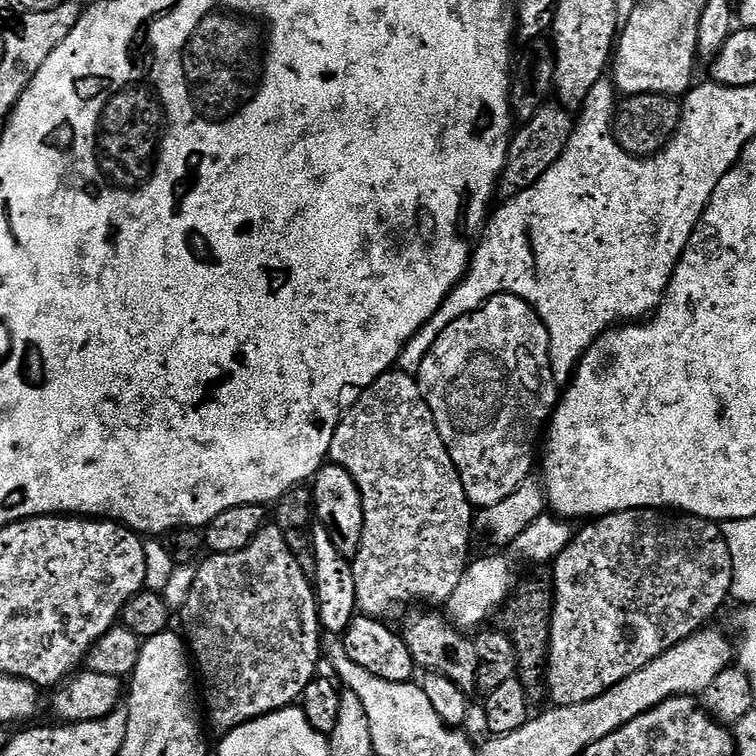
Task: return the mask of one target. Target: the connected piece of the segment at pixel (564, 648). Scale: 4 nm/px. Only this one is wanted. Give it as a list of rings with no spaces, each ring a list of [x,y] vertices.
[[[631,508],[621,512],[611,512],[609,516],[593,519],[584,529],[573,535],[571,542],[558,554],[551,565],[550,583],[552,585],[552,625],[550,626],[550,642],[548,643],[548,659],[546,661],[546,696],[553,705],[577,704],[590,702],[590,698],[598,698],[606,690],[618,686],[630,674],[642,670],[654,658],[658,658],[666,650],[670,650],[687,636],[701,631],[709,623],[708,620],[724,603],[729,603],[732,594],[732,559],[730,546],[724,537],[723,527],[717,521],[707,520],[701,516],[677,514],[672,510],[659,508]]]

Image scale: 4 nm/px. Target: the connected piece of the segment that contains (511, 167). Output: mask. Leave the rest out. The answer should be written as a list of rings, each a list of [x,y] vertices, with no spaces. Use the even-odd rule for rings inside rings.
[[[559,102],[545,103],[544,107],[538,110],[538,114],[530,118],[530,122],[520,124],[518,131],[508,142],[506,166],[502,170],[498,185],[499,199],[506,201],[522,194],[522,190],[530,190],[530,186],[534,186],[534,182],[538,182],[538,178],[542,178],[542,174],[546,174],[546,170],[550,170],[550,166],[558,162],[558,158],[562,158],[572,137],[573,127],[573,113]]]

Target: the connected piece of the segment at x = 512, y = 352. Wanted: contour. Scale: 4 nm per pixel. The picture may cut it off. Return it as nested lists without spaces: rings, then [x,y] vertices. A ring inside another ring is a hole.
[[[501,292],[498,296],[492,296],[481,308],[473,312],[467,312],[462,318],[450,322],[450,326],[446,326],[446,330],[442,330],[442,334],[438,334],[434,346],[430,346],[430,350],[422,362],[418,379],[422,390],[422,398],[426,398],[430,410],[434,414],[434,422],[438,426],[438,434],[442,438],[442,442],[446,446],[446,450],[450,454],[458,474],[462,478],[462,486],[466,490],[468,500],[472,503],[473,509],[487,510],[490,506],[502,502],[502,498],[510,498],[510,494],[514,494],[514,490],[518,490],[518,486],[522,486],[522,482],[533,475],[532,463],[535,460],[537,463],[538,460],[536,439],[539,436],[541,439],[542,433],[545,431],[546,425],[551,421],[552,414],[555,412],[558,403],[558,385],[552,373],[552,363],[550,362],[550,338],[540,315],[522,298],[511,296],[508,292]]]

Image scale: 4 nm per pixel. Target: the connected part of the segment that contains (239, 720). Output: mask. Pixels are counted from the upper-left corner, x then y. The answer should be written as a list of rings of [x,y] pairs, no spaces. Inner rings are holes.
[[[265,526],[252,539],[250,546],[246,546],[234,554],[205,555],[199,561],[198,567],[196,568],[194,586],[190,588],[190,594],[184,603],[182,615],[184,615],[185,620],[182,632],[186,637],[191,659],[198,669],[199,679],[202,681],[202,704],[206,709],[207,719],[208,716],[212,719],[213,726],[220,731],[220,734],[233,732],[238,726],[242,726],[250,720],[258,719],[260,716],[269,715],[281,708],[295,705],[300,697],[303,696],[308,683],[316,679],[318,675],[318,669],[316,667],[320,664],[320,656],[322,660],[322,640],[320,644],[322,629],[320,627],[320,619],[318,618],[318,610],[316,609],[316,590],[310,576],[303,572],[302,566],[299,564],[299,557],[287,545],[283,531],[277,526]]]

